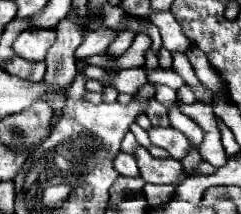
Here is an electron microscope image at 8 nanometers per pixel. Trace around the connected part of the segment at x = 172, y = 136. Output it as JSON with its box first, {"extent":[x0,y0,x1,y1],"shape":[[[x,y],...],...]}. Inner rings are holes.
{"extent":[149,126,193,160],"shape":[[[171,126],[169,128],[151,128],[149,140],[151,140],[151,144],[165,148],[169,152],[169,156],[175,160],[181,160],[185,156],[185,152],[189,148],[193,148],[193,144],[187,140],[187,136]]]}

